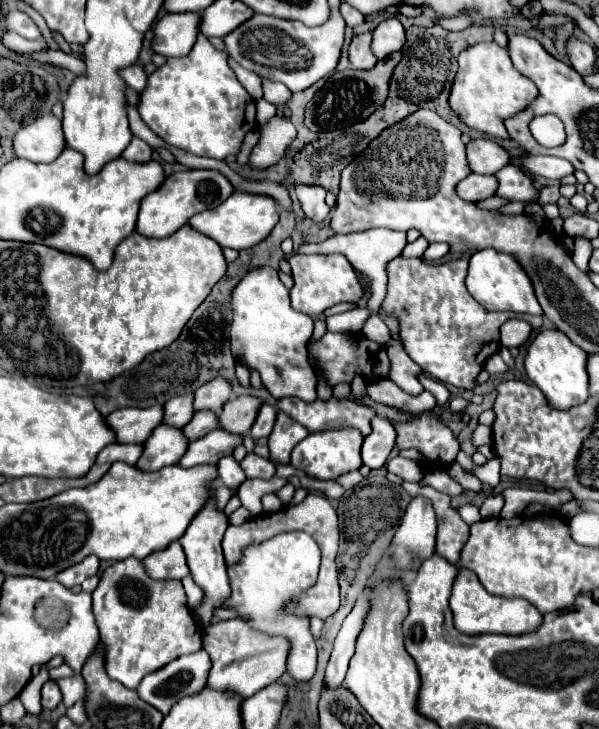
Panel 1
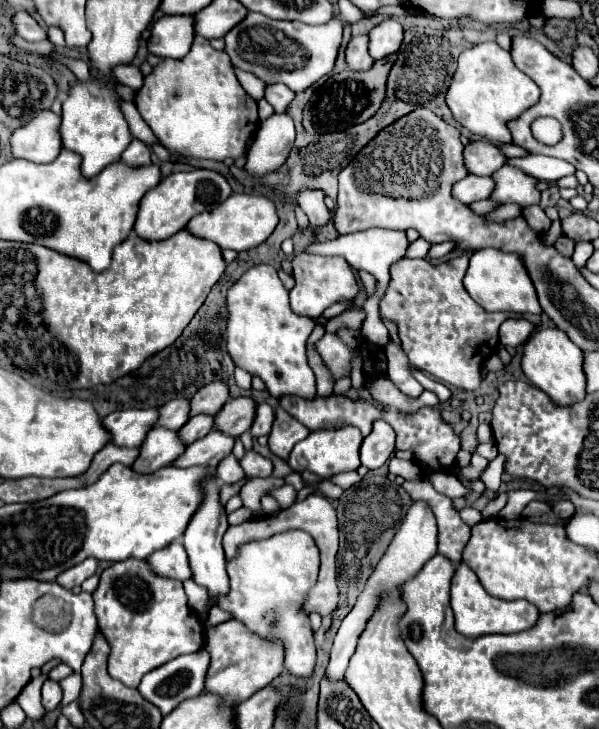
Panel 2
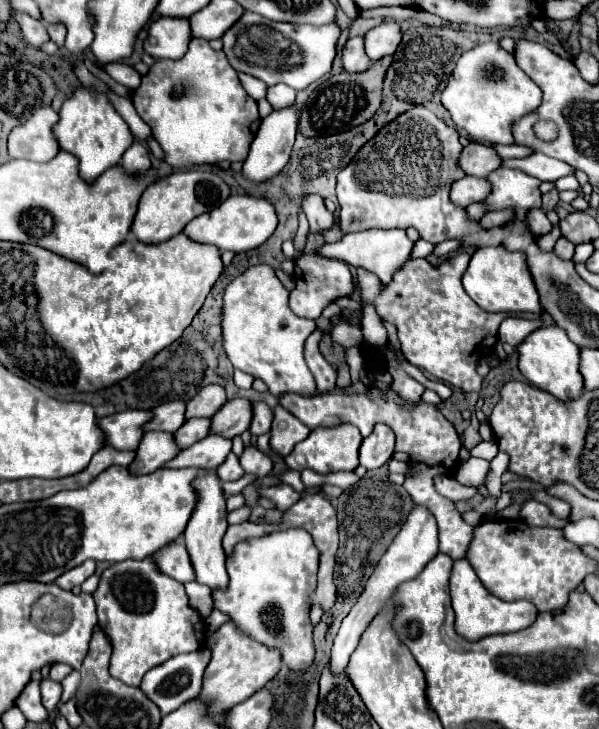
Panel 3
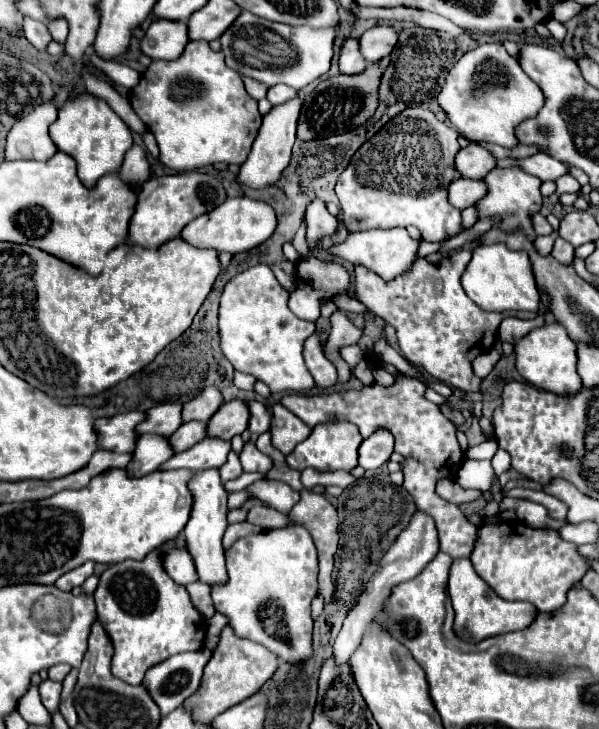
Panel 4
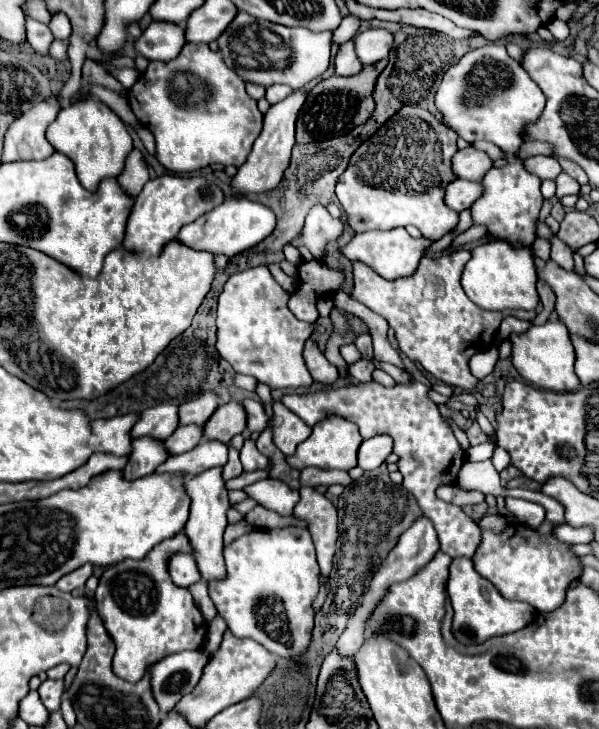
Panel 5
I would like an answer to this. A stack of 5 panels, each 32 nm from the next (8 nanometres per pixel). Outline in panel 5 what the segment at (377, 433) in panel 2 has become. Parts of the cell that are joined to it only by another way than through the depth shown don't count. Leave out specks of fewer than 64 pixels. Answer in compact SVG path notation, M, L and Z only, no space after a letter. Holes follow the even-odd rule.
M378 434L362 442L358 450L358 466L364 470L374 470L386 462L392 452L392 438L388 434Z

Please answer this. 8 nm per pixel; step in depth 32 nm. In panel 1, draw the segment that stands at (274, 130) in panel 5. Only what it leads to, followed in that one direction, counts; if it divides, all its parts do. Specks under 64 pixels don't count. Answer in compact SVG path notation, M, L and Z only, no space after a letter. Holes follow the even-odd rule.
M276 116L260 130L262 130L262 136L258 146L252 150L250 166L268 168L282 158L282 154L286 152L286 146L296 138L296 128L288 118Z

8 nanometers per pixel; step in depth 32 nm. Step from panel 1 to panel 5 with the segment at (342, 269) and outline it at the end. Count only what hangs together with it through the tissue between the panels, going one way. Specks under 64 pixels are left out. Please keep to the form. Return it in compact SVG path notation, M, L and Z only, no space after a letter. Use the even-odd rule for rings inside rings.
M302 260L298 264L298 288L290 296L288 308L298 320L314 324L318 320L318 300L342 288L346 276L340 268L330 268L320 260Z

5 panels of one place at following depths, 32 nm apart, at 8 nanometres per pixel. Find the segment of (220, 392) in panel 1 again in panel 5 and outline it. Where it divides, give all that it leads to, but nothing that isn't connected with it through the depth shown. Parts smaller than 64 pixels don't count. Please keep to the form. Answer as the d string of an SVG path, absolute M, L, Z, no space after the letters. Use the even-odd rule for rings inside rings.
M204 392L196 400L190 400L180 406L180 426L186 424L204 424L214 410L218 408L218 396L216 392Z

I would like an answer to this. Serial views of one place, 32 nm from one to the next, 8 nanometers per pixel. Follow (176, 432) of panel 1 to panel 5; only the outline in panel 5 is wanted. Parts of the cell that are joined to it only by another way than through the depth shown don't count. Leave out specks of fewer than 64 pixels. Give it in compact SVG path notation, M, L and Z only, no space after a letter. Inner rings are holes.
M142 436L132 442L132 452L130 460L124 468L124 478L126 480L136 480L142 476L148 476L156 472L156 468L168 460L170 452L164 448L162 440L154 440L152 436Z

